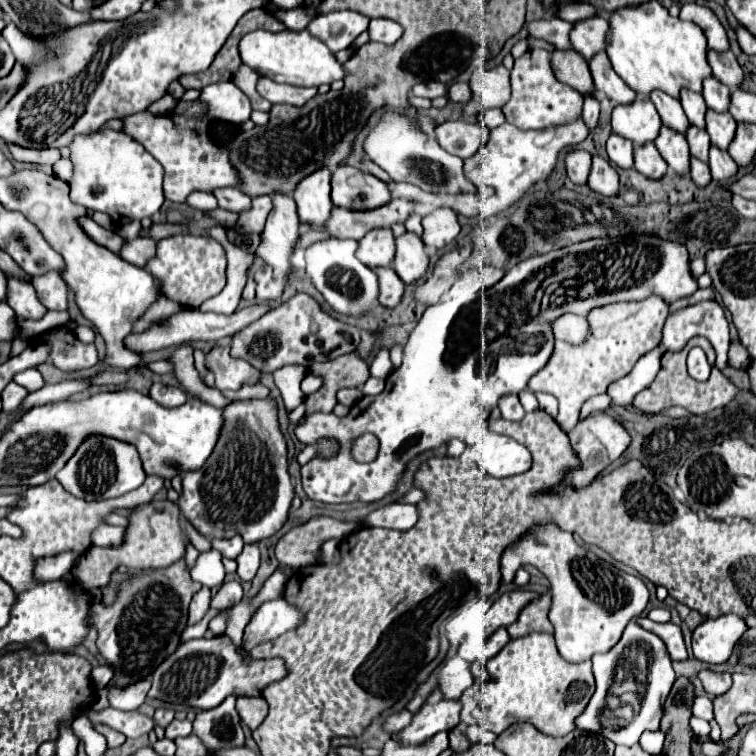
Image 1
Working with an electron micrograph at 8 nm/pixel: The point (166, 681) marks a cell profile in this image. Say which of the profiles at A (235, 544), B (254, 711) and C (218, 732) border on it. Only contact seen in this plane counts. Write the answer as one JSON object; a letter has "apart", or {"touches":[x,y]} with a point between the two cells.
{"A":"apart","B":{"touches":[249,696]},"C":{"touches":[219,704]}}

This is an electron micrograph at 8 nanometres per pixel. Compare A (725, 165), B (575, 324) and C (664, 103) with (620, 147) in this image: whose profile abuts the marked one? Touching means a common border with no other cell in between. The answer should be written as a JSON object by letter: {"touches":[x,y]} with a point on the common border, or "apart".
{"A":"apart","B":"apart","C":"apart"}

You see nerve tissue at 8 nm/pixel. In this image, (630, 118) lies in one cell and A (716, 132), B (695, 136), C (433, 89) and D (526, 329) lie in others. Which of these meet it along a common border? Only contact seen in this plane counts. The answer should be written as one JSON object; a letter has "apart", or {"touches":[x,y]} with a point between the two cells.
{"A":"apart","B":"apart","C":"apart","D":"apart"}

